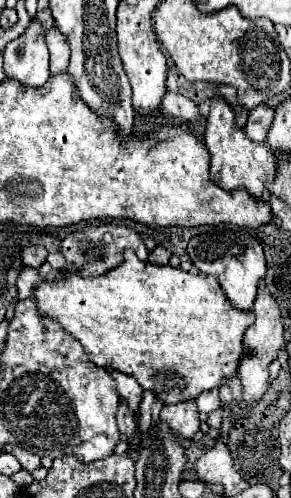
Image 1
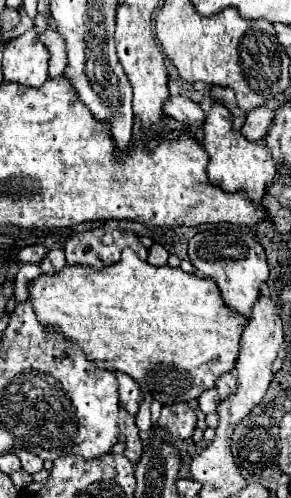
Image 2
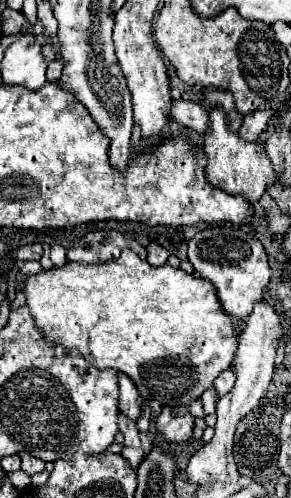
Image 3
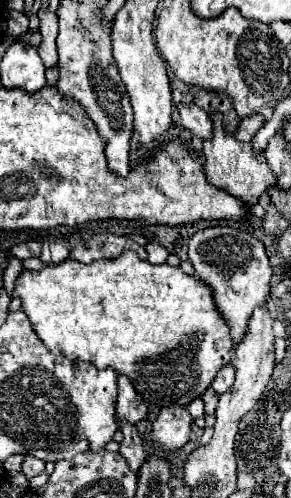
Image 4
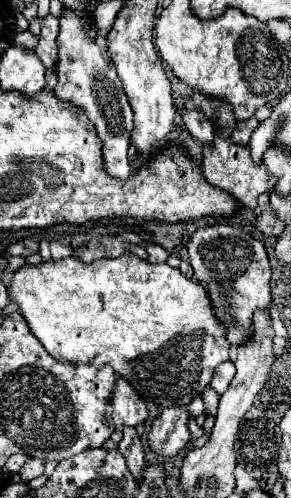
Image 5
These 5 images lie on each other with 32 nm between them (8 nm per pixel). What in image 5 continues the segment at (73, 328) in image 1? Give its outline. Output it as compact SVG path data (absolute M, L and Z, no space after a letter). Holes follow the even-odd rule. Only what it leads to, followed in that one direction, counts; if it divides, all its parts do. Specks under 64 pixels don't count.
M124 254L92 264L76 256L24 264L14 272L8 296L18 304L30 332L50 356L70 364L110 364L144 400L162 408L188 406L210 384L214 368L228 360L226 330L214 318L206 290L166 262L150 264L138 256Z

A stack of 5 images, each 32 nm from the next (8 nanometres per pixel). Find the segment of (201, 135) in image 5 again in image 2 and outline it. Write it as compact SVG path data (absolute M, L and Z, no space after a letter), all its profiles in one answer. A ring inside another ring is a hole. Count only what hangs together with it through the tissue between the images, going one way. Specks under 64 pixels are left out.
M170 96L166 102L166 114L192 128L204 128L206 122L206 112L184 96Z

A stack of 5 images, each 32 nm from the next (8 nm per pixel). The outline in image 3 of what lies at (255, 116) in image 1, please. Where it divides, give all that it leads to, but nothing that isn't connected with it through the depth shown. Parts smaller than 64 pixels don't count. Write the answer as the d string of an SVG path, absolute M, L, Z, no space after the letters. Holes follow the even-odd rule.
M252 112L252 114L244 116L244 122L242 122L240 130L238 130L238 136L240 136L242 140L256 142L258 134L266 128L268 120L270 120L270 116L268 116L266 112Z

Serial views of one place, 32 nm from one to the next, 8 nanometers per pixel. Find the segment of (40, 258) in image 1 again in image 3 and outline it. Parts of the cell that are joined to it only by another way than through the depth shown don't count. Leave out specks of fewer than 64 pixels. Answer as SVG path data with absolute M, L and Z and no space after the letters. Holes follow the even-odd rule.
M24 244L16 250L16 260L40 260L42 256L42 244Z

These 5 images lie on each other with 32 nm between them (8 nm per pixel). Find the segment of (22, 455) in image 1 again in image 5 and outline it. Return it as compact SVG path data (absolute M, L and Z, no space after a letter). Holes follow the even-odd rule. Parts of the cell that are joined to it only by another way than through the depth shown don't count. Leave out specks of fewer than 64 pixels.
M32 458L32 460L28 460L22 468L20 468L20 476L22 476L22 482L30 482L30 480L34 480L34 478L38 478L38 476L42 476L42 472L44 472L44 460L40 460L40 458Z

